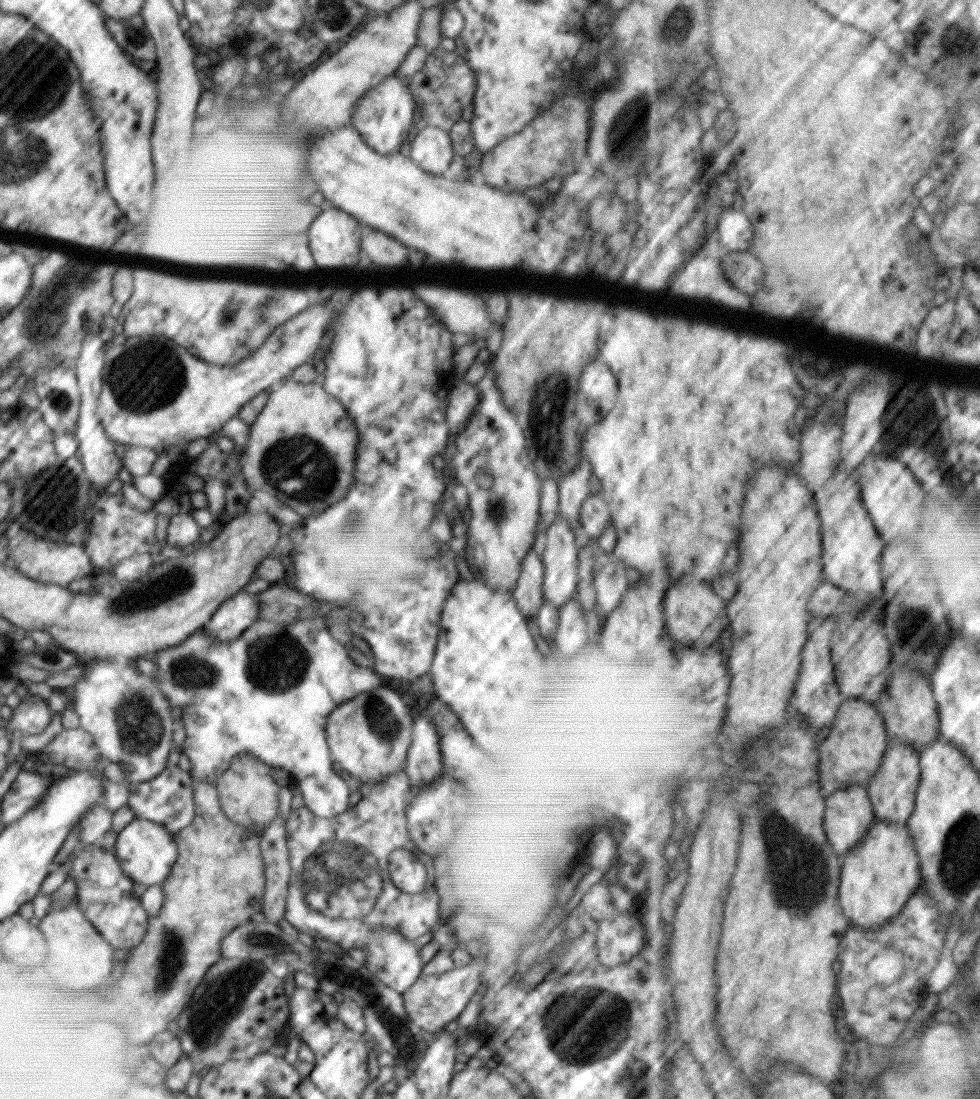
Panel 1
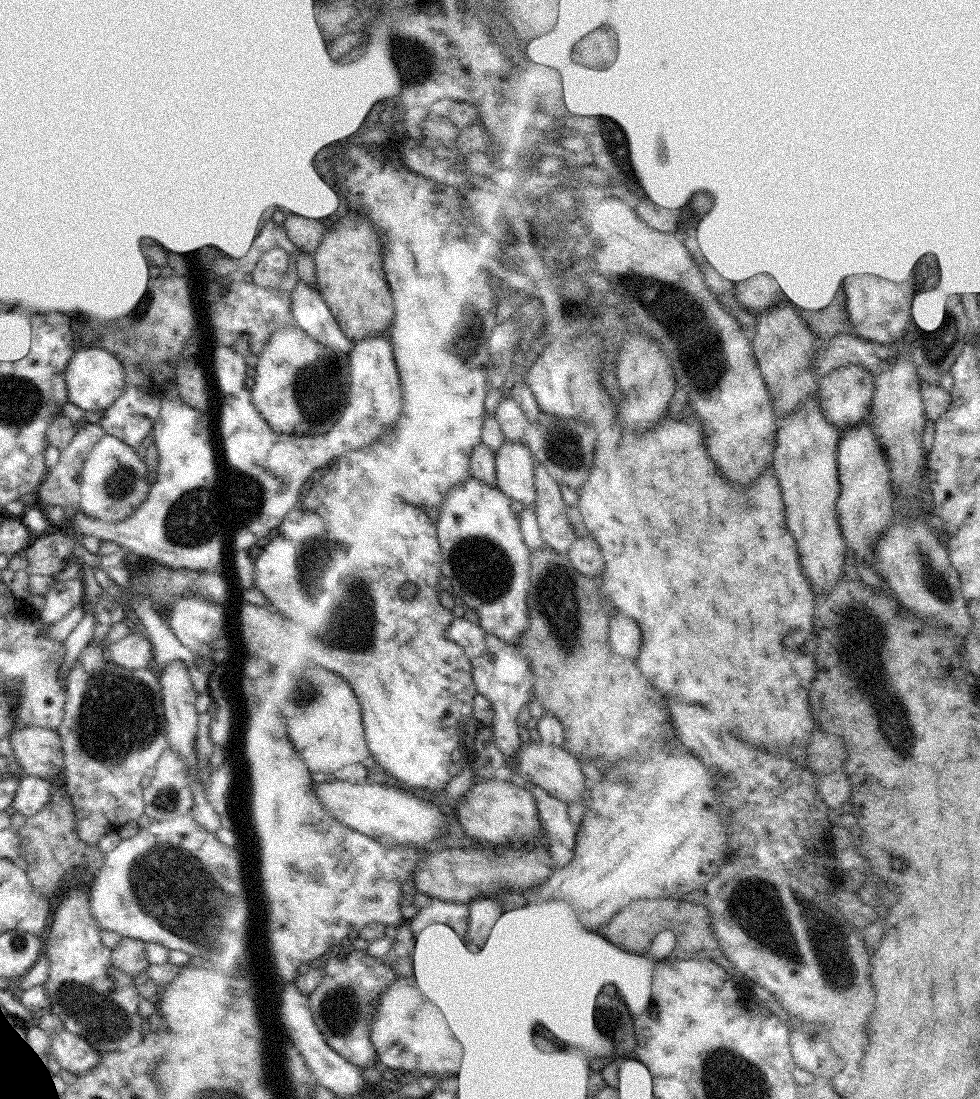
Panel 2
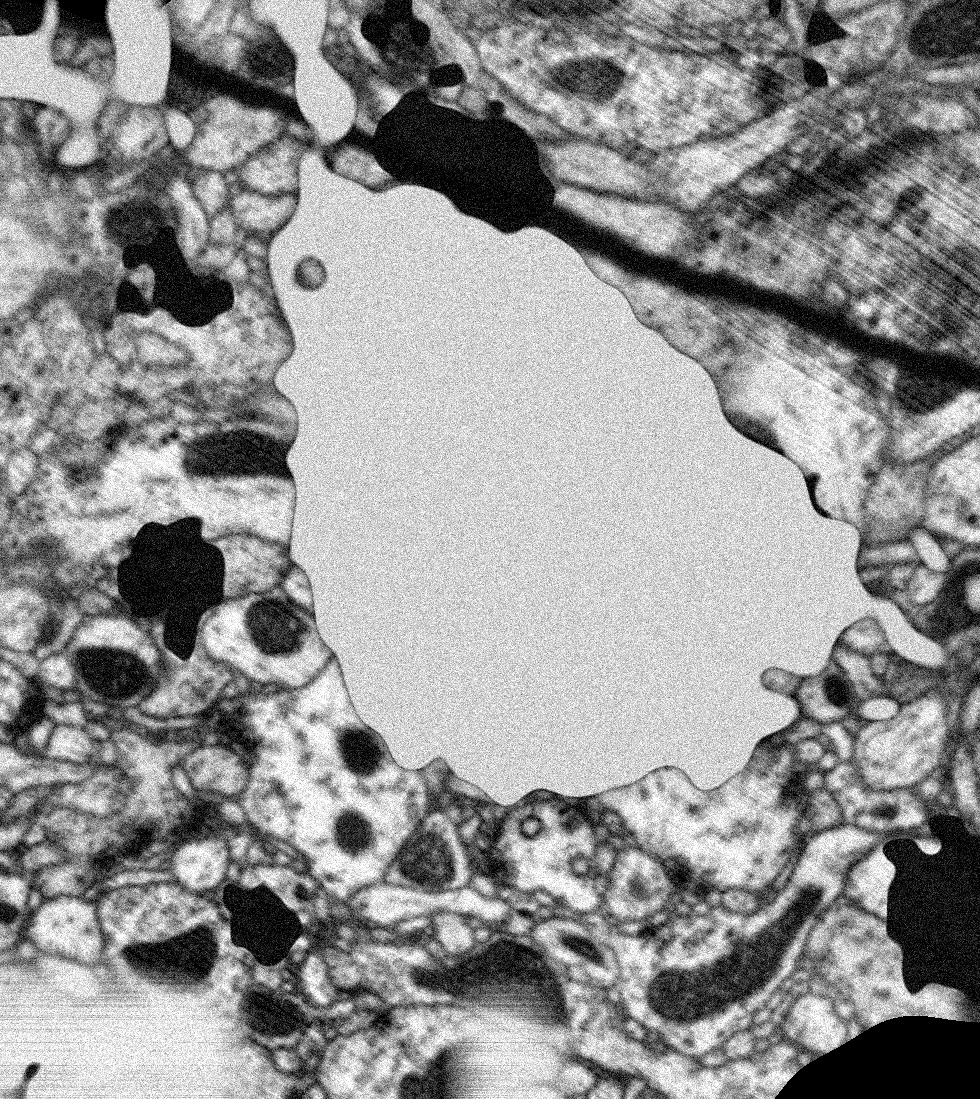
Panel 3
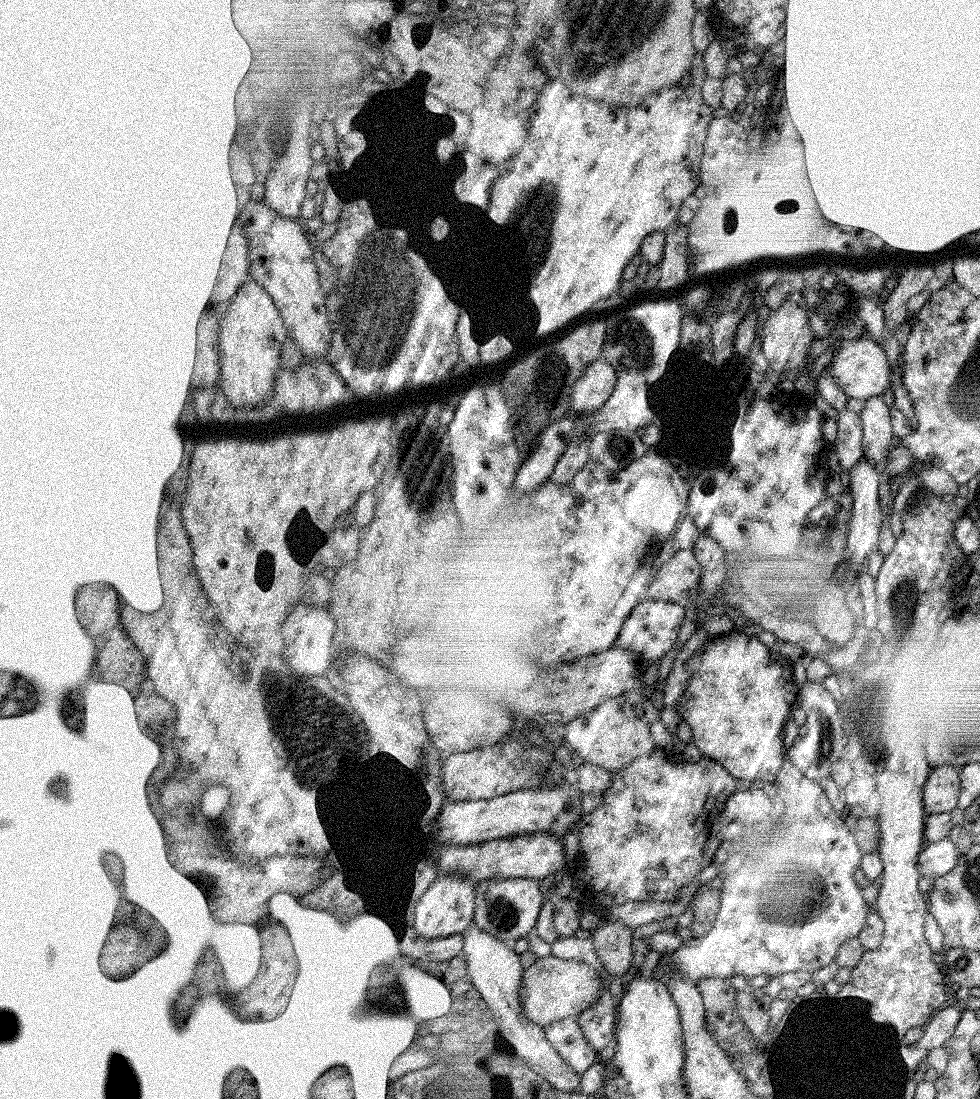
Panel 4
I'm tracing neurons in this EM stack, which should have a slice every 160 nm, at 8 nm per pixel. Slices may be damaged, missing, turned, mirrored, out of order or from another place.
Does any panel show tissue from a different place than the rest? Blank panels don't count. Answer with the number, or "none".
none

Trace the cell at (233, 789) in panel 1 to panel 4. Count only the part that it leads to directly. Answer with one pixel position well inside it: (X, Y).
(787, 337)

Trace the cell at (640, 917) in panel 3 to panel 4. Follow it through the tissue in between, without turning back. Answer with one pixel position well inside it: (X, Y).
(754, 807)

